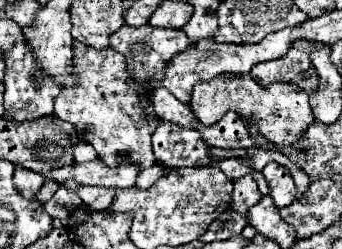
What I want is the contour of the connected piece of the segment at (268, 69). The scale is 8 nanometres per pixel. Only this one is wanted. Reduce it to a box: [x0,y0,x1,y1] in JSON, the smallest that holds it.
[251,41,319,93]

